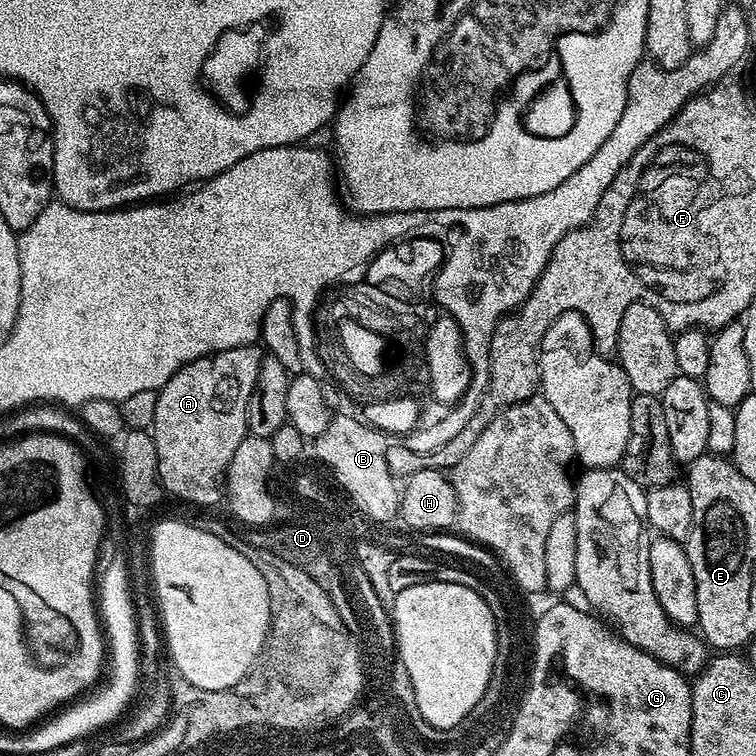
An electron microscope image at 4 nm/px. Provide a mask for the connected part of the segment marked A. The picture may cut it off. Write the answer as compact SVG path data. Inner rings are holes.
M247 344L246 346L238 346L234 350L222 350L215 352L212 356L203 356L194 362L184 365L173 374L173 376L164 384L164 387L156 392L158 398L158 407L154 410L154 422L150 429L150 435L154 446L158 450L158 474L160 475L160 483L166 490L178 493L178 498L182 502L192 504L212 504L216 499L221 499L222 485L225 483L228 467L234 458L234 450L238 450L238 446L249 435L248 423L246 422L246 406L250 402L250 394L254 390L254 382L258 382L258 366L262 362L265 353L261 351L256 344Z

